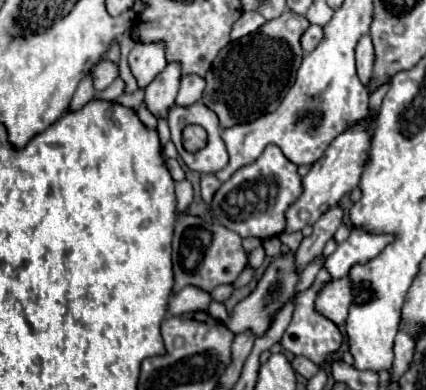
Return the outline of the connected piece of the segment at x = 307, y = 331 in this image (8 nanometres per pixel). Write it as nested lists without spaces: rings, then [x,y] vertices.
[[[320,269],[320,273],[318,273],[314,285],[312,285],[306,293],[302,293],[302,295],[296,297],[294,317],[292,317],[292,321],[290,321],[290,325],[288,325],[288,329],[286,329],[286,333],[284,333],[284,337],[282,337],[282,341],[280,341],[284,349],[292,351],[294,355],[304,355],[304,357],[308,357],[310,361],[314,361],[316,365],[324,365],[326,357],[328,357],[332,351],[336,351],[336,349],[340,347],[340,343],[344,341],[344,335],[340,333],[340,329],[338,329],[336,325],[332,325],[332,321],[328,321],[326,317],[320,317],[320,313],[316,313],[316,309],[312,309],[314,297],[316,297],[316,289],[320,289],[320,285],[324,285],[324,283],[328,283],[328,281],[330,281],[328,273],[324,273],[324,269]]]

